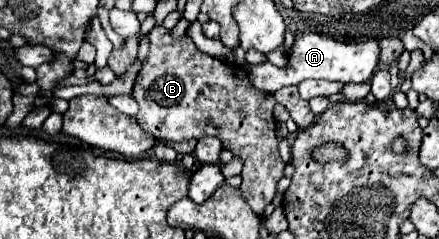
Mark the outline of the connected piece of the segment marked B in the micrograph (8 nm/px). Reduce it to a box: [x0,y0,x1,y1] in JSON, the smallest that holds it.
[132,26,286,216]

